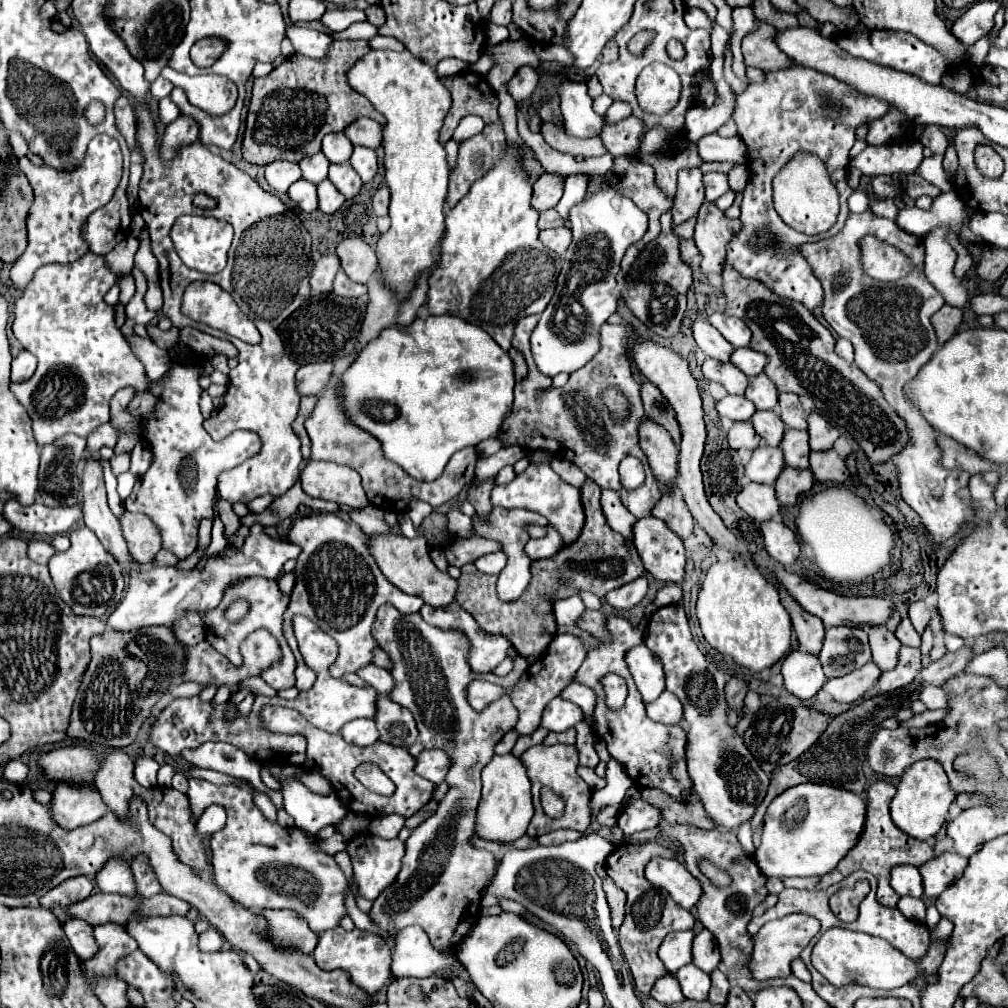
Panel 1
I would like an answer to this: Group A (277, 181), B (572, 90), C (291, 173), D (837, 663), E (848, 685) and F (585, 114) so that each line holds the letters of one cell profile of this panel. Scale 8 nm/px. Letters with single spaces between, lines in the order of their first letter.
A C
B F
D
E

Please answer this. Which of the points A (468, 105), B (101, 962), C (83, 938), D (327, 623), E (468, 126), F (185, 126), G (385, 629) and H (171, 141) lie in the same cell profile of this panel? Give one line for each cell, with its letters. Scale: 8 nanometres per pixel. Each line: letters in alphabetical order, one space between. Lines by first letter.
A
B
C
D
E
F H
G

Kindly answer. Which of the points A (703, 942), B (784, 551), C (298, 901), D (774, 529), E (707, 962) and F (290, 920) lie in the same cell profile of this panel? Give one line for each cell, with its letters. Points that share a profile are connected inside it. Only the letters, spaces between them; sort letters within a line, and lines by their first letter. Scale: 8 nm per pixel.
A E
B D
C
F

